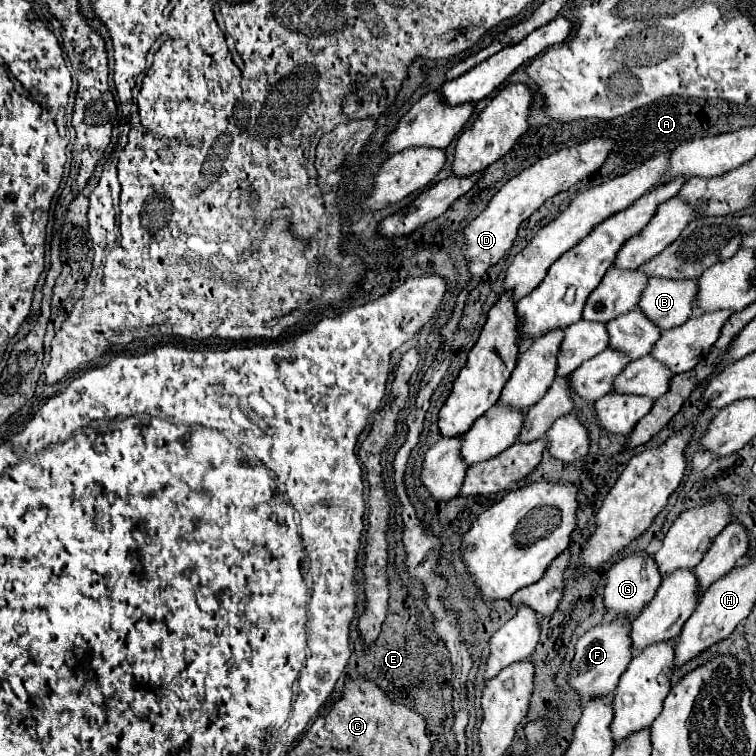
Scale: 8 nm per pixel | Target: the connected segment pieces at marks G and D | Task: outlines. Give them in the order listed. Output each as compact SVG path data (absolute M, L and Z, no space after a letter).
M633 553L621 559L617 565L613 565L607 571L607 585L603 591L603 605L607 609L607 619L623 617L627 621L633 621L641 613L641 609L653 599L659 585L661 585L661 575L655 569L653 557L647 557L645 553Z
M591 139L591 141L585 141L581 145L575 145L575 147L569 147L569 149L561 149L559 153L553 153L541 161L537 161L535 165L531 165L529 169L521 171L517 177L509 179L497 193L495 197L489 201L487 209L479 213L477 219L473 219L465 231L463 231L463 237L465 237L465 247L463 247L463 257L467 261L467 267L469 267L469 273L471 273L471 281L465 285L465 289L461 289L459 297L457 297L457 305L453 309L452 316L449 322L441 329L441 335L444 340L452 340L457 331L457 325L459 323L459 317L461 317L461 309L463 309L463 303L469 295L469 291L479 283L479 279L485 275L485 271L495 265L505 253L507 249L513 245L515 237L517 237L517 231L519 231L519 225L533 213L537 211L549 197L561 193L561 191L567 191L569 187L573 187L577 181L581 181L583 177L591 175L593 171L597 171L603 161L607 159L609 151L611 151L611 139Z

